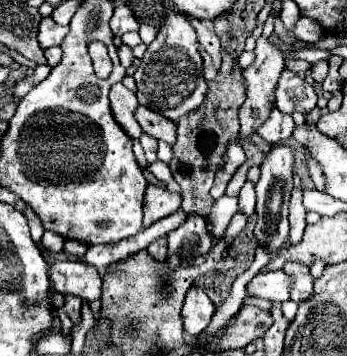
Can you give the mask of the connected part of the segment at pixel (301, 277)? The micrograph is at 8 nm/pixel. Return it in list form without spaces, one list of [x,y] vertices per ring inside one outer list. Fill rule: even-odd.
[[[286,263],[284,265],[284,273],[294,279],[292,289],[290,289],[290,299],[292,301],[300,303],[300,299],[312,295],[314,279],[312,279],[312,275],[310,275],[306,265],[302,265],[302,263]]]

